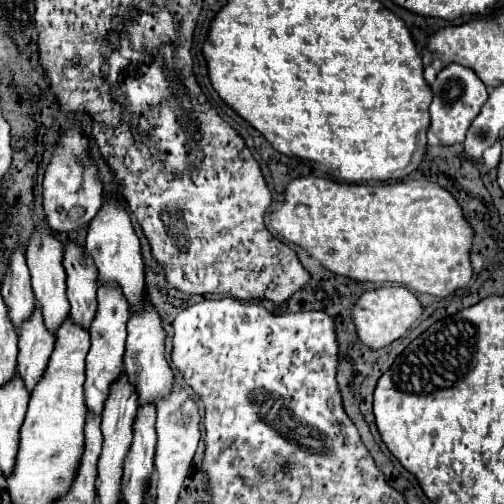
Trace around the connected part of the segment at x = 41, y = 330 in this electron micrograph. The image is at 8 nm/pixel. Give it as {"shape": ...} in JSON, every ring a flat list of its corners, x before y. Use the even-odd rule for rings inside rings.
{"shape":[[35,306,35,314,19,328,19,354,17,354,17,372,23,378,27,390,39,382,47,368,47,360,53,352,55,336,43,326,43,314]]}

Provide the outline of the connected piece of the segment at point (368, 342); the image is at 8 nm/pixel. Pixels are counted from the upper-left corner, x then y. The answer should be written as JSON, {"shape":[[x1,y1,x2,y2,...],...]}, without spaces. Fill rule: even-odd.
{"shape":[[383,286,383,288,363,292,359,296,355,306,351,308,351,320,355,322,359,340,365,346,377,350,377,348,389,346,391,342,401,338,409,330,409,326,421,316,421,312,423,312,423,308,413,292,409,292,403,286]]}

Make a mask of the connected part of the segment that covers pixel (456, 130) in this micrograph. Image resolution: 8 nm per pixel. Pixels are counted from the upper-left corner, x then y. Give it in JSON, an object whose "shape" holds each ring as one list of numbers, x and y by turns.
{"shape":[[449,64,445,70,441,70,431,84,433,90,433,102,429,106,431,112,431,132,441,140,443,146,453,146,461,144,465,140,465,134,473,122,473,118,479,114,481,106,487,100,487,88,479,78,473,74,473,70,459,66,459,64]]}

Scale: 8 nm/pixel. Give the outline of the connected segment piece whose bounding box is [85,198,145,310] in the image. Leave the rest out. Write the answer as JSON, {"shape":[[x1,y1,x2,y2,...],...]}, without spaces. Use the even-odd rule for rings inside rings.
{"shape":[[115,198,105,202,99,208,99,214,95,214,95,218,91,220,89,230,87,230,85,248,93,256,95,264,97,264,99,280,101,282,117,282,121,286,123,294,127,296,127,302,135,310,139,306,139,302,141,302,143,288,145,288,145,266,143,266,143,258,141,258,139,238,137,238,137,234,133,230,131,218,125,212,125,208,121,208,117,204]]}

